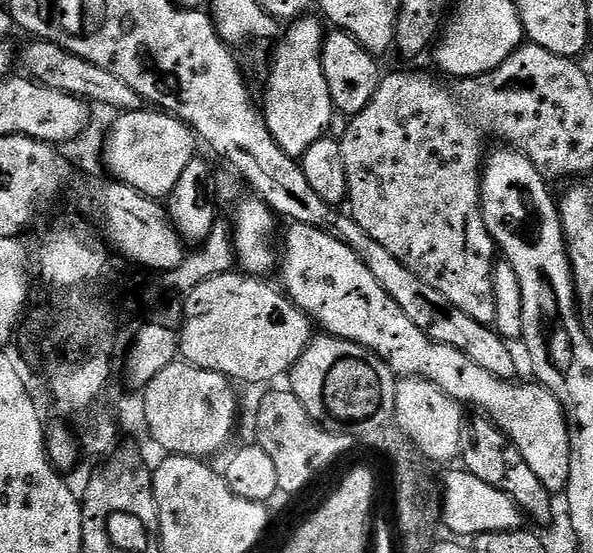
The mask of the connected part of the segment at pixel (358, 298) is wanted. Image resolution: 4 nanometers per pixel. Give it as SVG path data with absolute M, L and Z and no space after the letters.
M293 222L287 227L284 234L284 267L280 274L284 277L283 289L298 309L304 311L313 323L320 326L321 331L327 332L333 338L350 340L354 344L366 347L374 352L384 363L389 366L393 374L400 378L425 378L430 380L442 392L446 392L465 407L477 406L479 413L489 418L496 427L504 433L511 442L522 452L522 460L530 464L534 476L542 480L547 490L553 492L563 491L568 485L570 472L570 440L568 439L568 420L564 416L564 409L559 400L545 396L546 391L539 384L532 386L515 386L512 380L505 380L486 372L486 368L478 368L474 360L470 360L458 348L450 348L441 342L435 342L398 308L398 304L374 278L374 272L360 259L347 244L329 234L319 226L307 226L301 222Z

